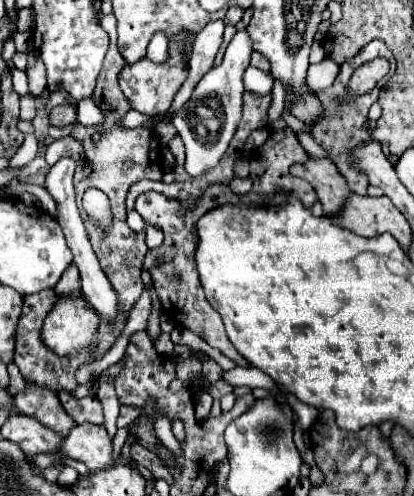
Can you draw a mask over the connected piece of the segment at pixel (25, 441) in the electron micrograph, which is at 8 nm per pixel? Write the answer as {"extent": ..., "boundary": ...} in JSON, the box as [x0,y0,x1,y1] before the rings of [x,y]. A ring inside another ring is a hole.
{"extent":[1,415,61,455],"boundary":[[[11,415],[1,429],[1,437],[19,443],[25,455],[53,453],[53,449],[61,445],[61,437],[57,433],[27,415]]]}

